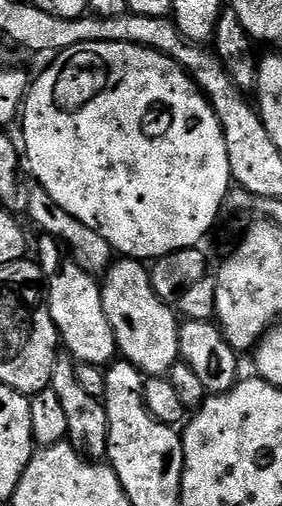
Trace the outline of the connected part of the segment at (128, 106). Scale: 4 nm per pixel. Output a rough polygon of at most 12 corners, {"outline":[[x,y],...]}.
{"outline":[[79,43],[30,84],[32,180],[145,263],[233,172],[167,55]]}

